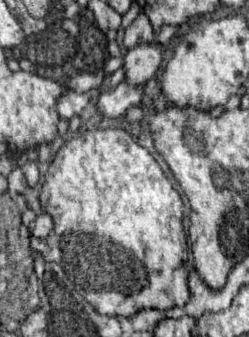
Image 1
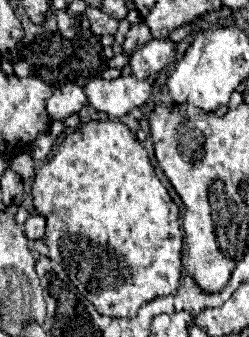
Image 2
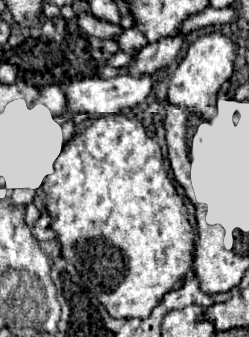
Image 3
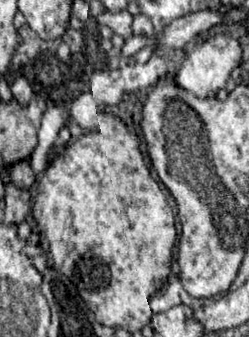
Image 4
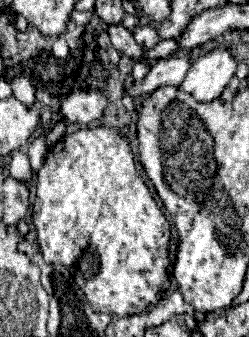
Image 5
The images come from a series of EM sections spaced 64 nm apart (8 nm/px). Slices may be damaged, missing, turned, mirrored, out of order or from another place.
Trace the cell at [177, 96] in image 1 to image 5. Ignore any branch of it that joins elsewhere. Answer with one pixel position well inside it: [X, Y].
[208, 77]

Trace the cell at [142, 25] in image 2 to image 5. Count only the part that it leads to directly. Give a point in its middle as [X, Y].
[146, 37]

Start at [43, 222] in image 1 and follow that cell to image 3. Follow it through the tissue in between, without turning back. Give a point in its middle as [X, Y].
[43, 229]

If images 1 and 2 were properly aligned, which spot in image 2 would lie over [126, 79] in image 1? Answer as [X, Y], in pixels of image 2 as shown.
[126, 80]

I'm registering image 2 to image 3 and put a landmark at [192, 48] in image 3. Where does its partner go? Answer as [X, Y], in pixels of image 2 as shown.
[202, 46]

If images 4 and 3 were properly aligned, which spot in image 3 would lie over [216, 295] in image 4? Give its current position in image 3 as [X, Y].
[226, 296]

